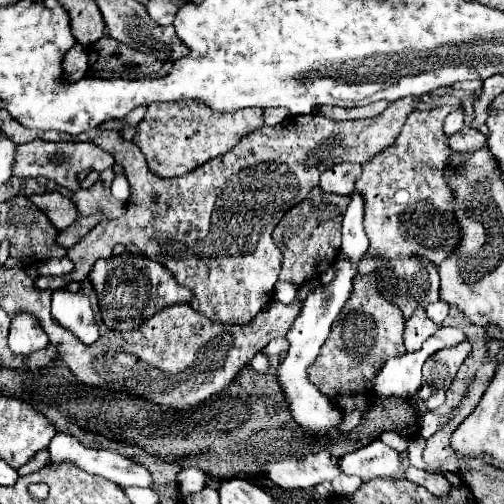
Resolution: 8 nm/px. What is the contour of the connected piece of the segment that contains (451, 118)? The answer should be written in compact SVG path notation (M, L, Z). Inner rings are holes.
M456 110L456 112L450 112L446 116L446 122L444 122L444 132L450 136L450 134L456 134L460 130L460 124L464 124L464 112L462 110Z

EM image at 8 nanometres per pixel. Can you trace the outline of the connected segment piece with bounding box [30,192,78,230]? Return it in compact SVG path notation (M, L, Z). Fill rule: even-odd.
M58 192L36 194L30 200L50 218L50 222L56 226L56 230L64 230L78 218L78 210L72 204L72 200Z

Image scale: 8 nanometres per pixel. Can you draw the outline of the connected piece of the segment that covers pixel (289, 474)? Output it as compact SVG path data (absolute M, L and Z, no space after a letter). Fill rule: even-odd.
M330 452L308 454L304 458L286 458L266 464L266 478L284 490L306 490L340 474Z

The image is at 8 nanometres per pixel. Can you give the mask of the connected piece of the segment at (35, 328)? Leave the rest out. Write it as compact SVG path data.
M16 314L16 316L12 316L8 346L12 352L28 356L36 350L46 348L48 336L32 314Z

